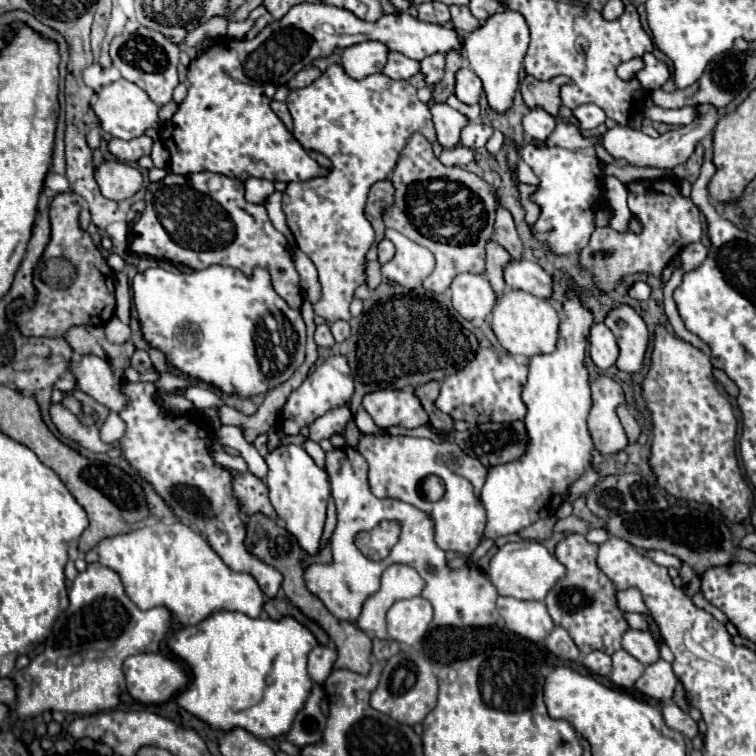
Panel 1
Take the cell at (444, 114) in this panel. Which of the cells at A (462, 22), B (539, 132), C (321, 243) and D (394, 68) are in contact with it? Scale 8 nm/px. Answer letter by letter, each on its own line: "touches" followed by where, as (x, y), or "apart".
A: apart
B: apart
C: touches (432, 122)
D: apart

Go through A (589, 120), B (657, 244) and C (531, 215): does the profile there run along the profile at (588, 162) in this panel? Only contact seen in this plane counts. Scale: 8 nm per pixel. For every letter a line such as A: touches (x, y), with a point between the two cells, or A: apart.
A: apart
B: touches (588, 242)
C: touches (536, 205)

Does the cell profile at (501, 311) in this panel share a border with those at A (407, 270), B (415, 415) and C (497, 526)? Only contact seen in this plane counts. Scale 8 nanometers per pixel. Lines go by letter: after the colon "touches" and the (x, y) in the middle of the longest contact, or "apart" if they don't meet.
A: apart
B: apart
C: touches (555, 345)

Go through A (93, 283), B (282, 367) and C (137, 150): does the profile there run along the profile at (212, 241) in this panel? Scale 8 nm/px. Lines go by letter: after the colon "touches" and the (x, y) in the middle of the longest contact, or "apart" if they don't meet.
A: apart
B: touches (249, 273)
C: apart

